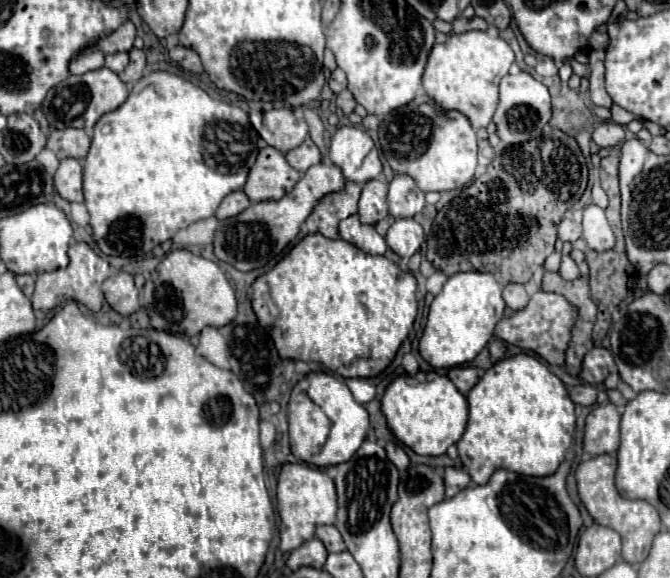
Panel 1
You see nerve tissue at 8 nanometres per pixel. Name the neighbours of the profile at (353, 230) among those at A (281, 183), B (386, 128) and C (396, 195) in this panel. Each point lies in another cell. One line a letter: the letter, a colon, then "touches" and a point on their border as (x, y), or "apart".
A: apart
B: apart
C: apart

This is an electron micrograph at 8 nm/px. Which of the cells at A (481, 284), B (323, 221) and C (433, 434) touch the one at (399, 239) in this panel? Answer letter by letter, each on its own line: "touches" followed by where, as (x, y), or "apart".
A: apart
B: apart
C: apart

